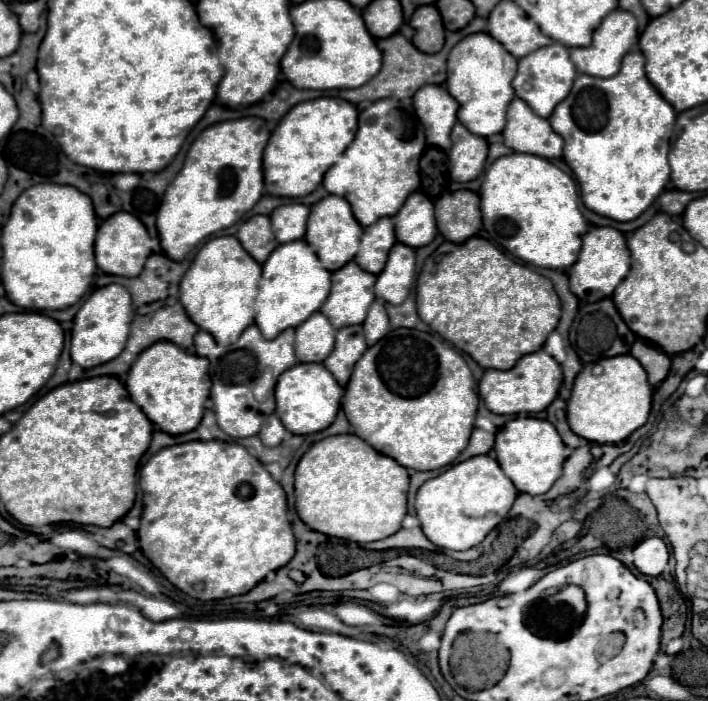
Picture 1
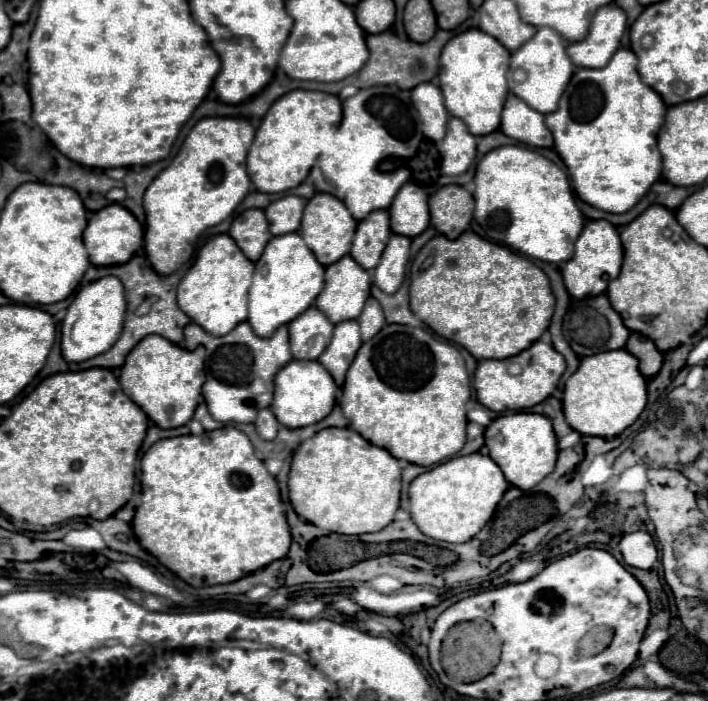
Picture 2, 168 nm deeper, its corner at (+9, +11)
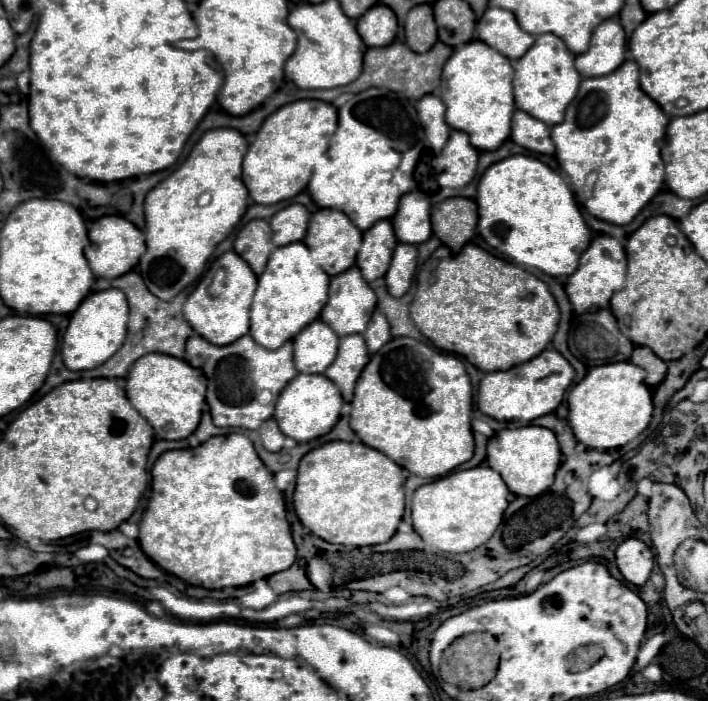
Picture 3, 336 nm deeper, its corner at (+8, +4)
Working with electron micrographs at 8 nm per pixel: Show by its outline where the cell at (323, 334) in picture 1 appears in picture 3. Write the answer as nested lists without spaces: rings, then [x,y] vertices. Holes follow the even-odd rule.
[[[316,319],[294,337],[294,363],[300,373],[324,373],[336,359],[340,337]]]

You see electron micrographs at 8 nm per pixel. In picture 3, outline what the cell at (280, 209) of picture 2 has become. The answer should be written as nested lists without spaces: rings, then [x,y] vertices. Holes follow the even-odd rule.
[[[292,203],[286,209],[278,211],[270,219],[272,243],[280,247],[280,245],[302,241],[304,239],[304,231],[308,229],[308,219],[310,219],[310,213],[300,203]]]

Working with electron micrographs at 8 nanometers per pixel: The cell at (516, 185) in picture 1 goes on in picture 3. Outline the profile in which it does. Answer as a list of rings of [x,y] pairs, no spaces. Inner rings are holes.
[[[516,154],[506,157],[492,167],[486,169],[486,173],[480,177],[477,186],[476,203],[478,206],[478,233],[482,239],[502,253],[504,258],[516,263],[525,270],[538,269],[550,277],[562,277],[562,275],[572,275],[578,267],[580,255],[588,249],[594,237],[602,235],[592,231],[586,225],[584,213],[577,203],[574,193],[566,185],[566,181],[559,172],[542,161],[538,161],[530,155]]]

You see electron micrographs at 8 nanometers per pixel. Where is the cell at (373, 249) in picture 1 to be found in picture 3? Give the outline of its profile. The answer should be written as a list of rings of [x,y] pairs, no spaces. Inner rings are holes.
[[[380,221],[368,231],[364,231],[362,247],[356,257],[356,267],[360,267],[364,279],[368,283],[380,279],[384,276],[384,271],[388,271],[388,263],[392,259],[392,251],[396,247],[398,239],[392,231],[390,221]]]

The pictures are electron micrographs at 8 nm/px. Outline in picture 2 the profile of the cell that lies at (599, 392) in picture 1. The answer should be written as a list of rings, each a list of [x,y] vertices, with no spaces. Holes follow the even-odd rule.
[[[627,350],[599,352],[581,360],[563,388],[563,412],[567,424],[585,436],[611,438],[631,426],[647,404],[647,380],[637,368],[635,356]]]

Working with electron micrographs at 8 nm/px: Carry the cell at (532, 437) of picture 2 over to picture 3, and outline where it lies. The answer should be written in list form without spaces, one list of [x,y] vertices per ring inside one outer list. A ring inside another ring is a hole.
[[[526,425],[502,429],[488,441],[488,465],[498,471],[514,495],[536,497],[554,483],[554,473],[560,467],[560,449],[556,435],[546,427]]]

